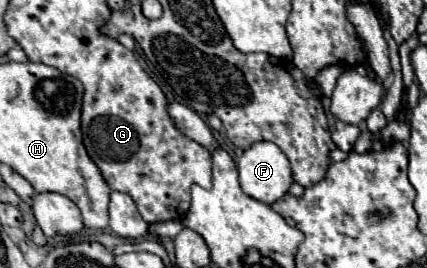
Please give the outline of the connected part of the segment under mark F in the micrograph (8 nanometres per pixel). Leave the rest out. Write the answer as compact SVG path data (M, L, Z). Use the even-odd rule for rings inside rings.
M253 143L245 149L237 169L241 189L265 205L279 201L293 183L289 159L275 143Z

